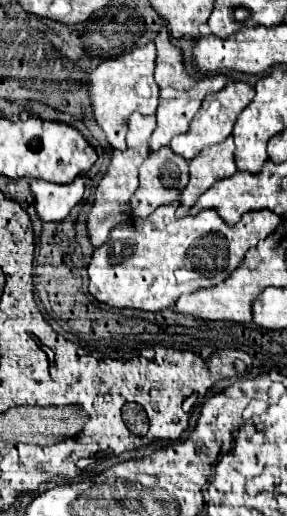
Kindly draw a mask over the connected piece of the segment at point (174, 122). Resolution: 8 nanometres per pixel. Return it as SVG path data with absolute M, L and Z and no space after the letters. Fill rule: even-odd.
M158 33L154 43L156 43L156 51L158 51L154 79L160 87L160 105L156 111L158 125L150 137L150 151L158 151L160 147L166 147L172 137L188 131L188 125L190 125L192 117L198 113L204 97L208 93L220 91L228 83L228 77L224 77L224 75L198 75L198 73L190 75L190 73L186 73L184 63L182 63L182 53L166 39L166 33Z

